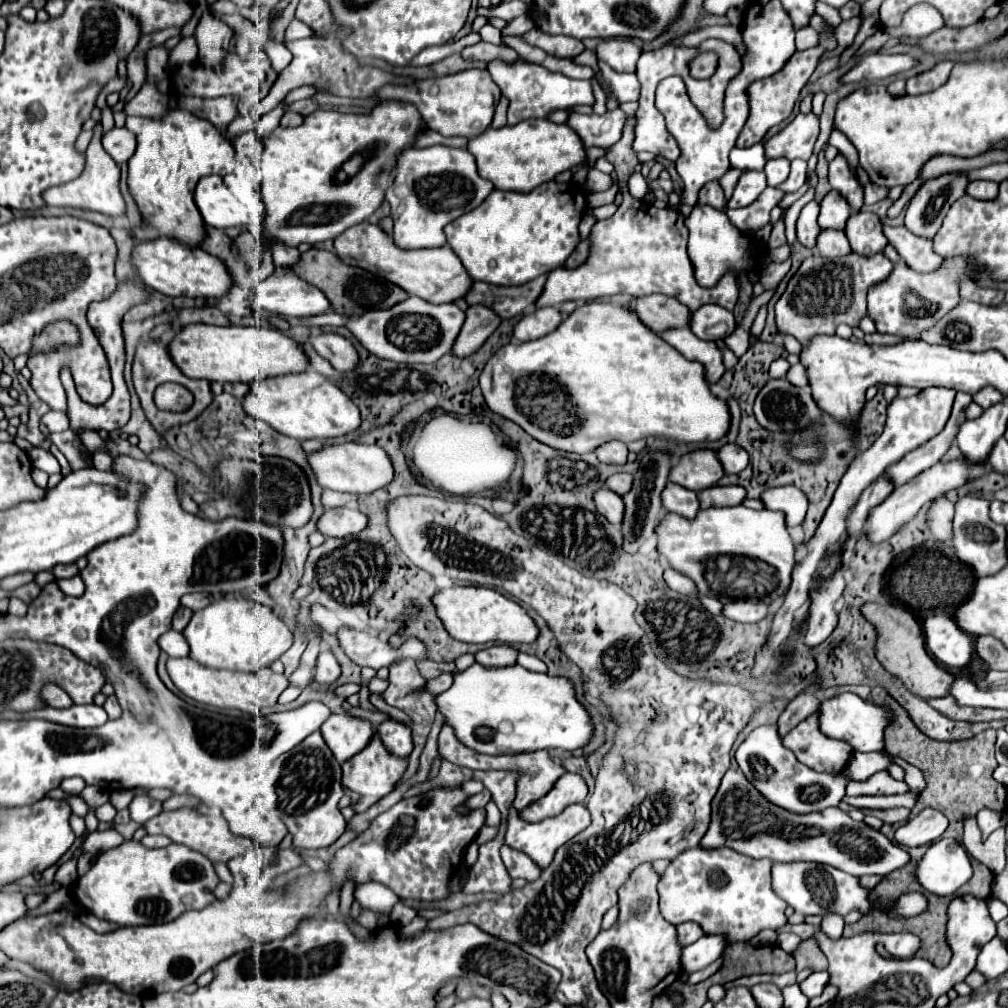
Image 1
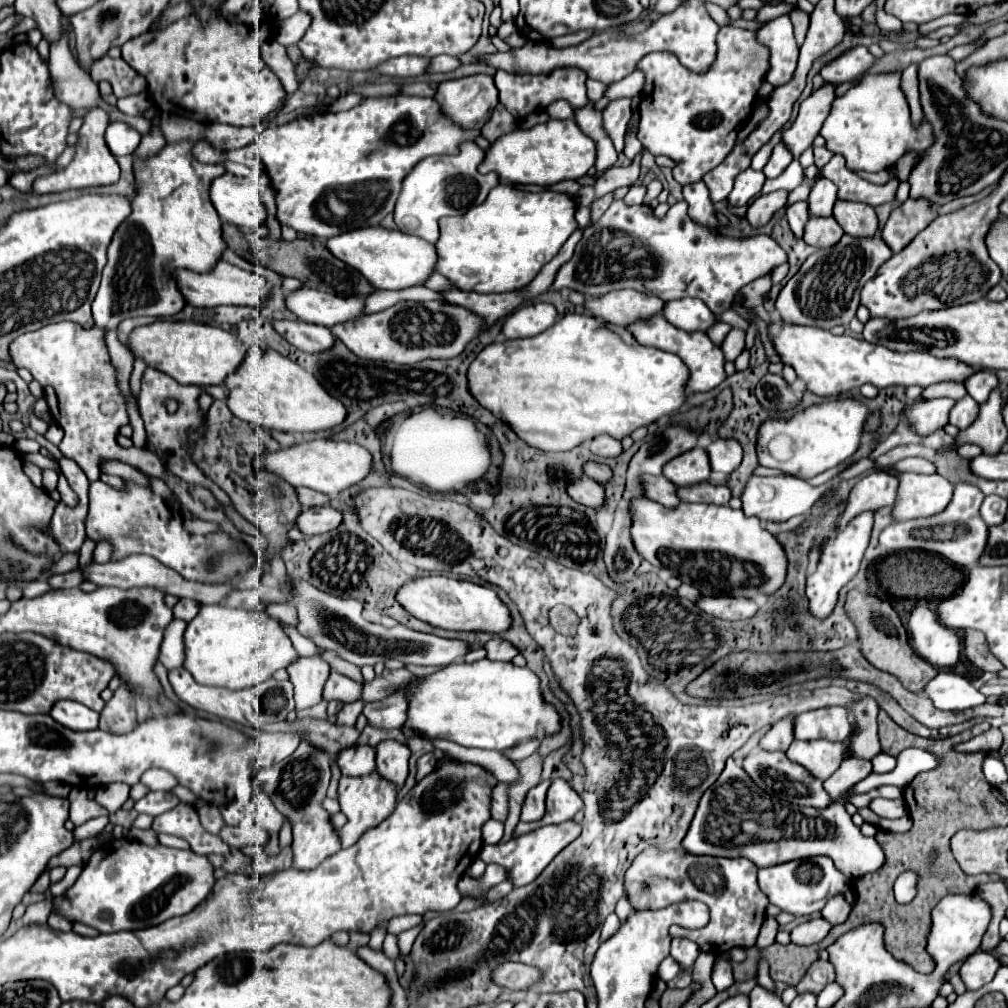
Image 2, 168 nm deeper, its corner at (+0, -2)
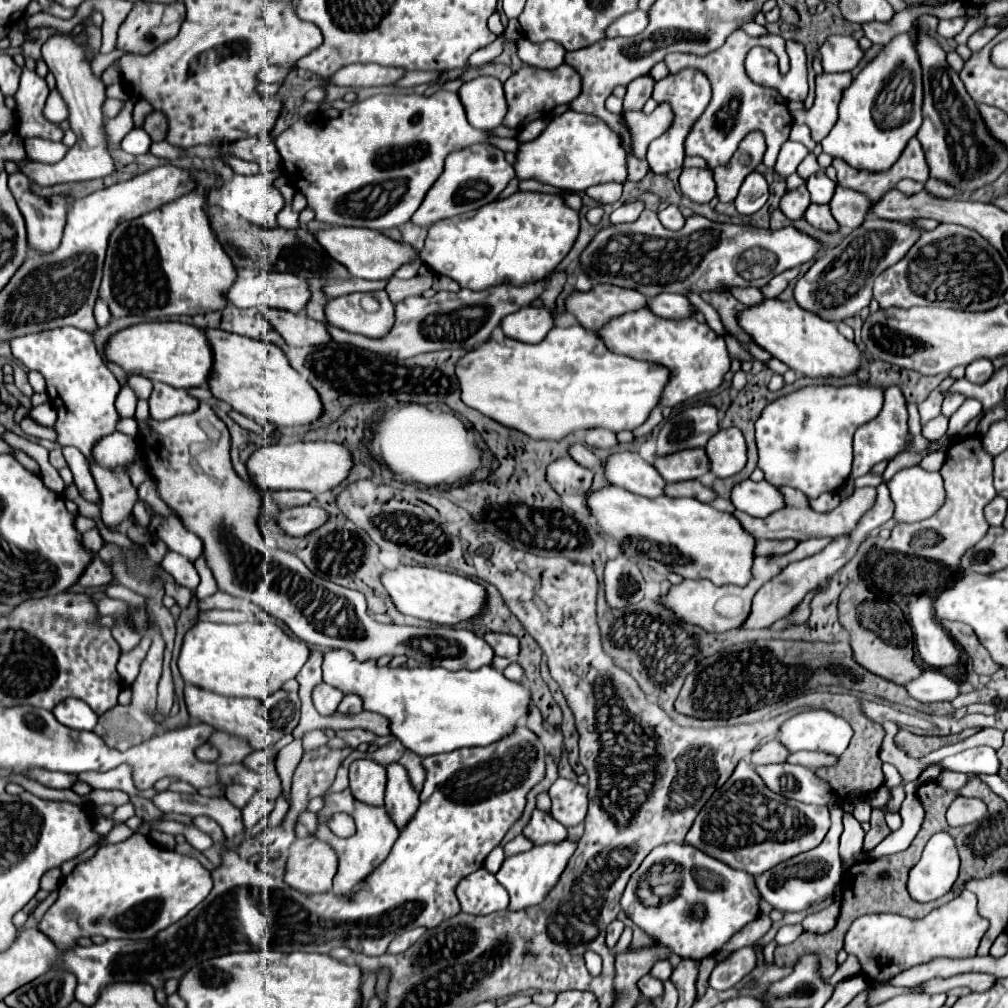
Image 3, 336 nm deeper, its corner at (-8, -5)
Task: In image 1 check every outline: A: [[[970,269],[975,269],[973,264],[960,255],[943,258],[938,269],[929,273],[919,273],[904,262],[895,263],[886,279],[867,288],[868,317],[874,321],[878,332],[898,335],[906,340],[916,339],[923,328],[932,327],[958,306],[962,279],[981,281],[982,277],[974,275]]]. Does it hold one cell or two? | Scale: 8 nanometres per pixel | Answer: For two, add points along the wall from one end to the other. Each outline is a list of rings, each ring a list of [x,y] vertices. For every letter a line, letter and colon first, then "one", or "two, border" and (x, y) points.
A: one

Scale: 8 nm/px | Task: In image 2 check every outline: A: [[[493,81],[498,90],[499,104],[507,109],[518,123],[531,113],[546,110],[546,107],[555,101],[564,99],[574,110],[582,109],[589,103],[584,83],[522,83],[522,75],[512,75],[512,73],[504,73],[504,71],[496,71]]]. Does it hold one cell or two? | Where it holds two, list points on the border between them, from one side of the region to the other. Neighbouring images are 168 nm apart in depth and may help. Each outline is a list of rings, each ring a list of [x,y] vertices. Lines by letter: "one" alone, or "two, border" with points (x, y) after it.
A: one

